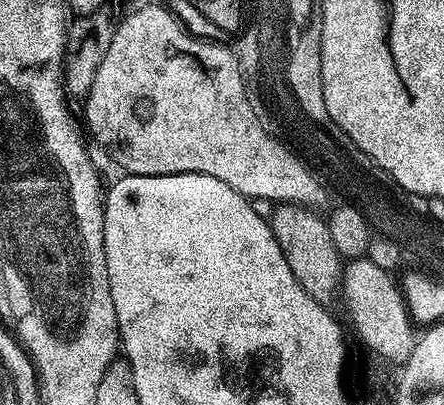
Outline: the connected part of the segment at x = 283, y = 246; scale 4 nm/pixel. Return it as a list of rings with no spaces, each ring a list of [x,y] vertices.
[[[284,202],[273,207],[273,214],[268,218],[270,231],[276,236],[276,244],[280,244],[280,252],[284,252],[284,260],[288,260],[288,268],[292,268],[292,276],[312,296],[317,302],[329,303],[329,298],[335,297],[336,291],[340,286],[340,269],[343,267],[343,259],[340,257],[338,250],[332,244],[332,236],[328,236],[326,227],[326,218],[323,215],[314,214],[311,207],[301,205],[297,202]]]

